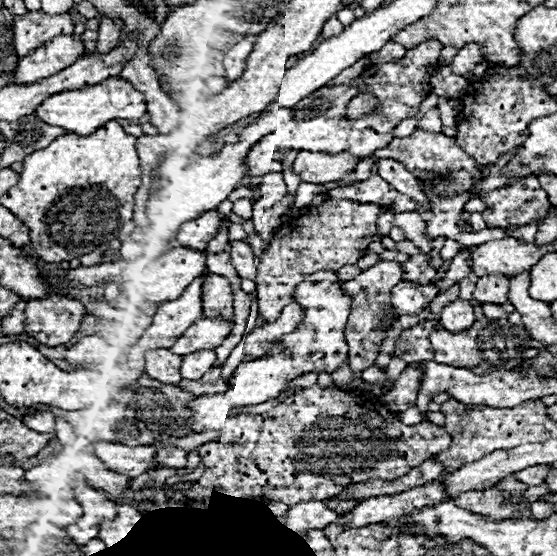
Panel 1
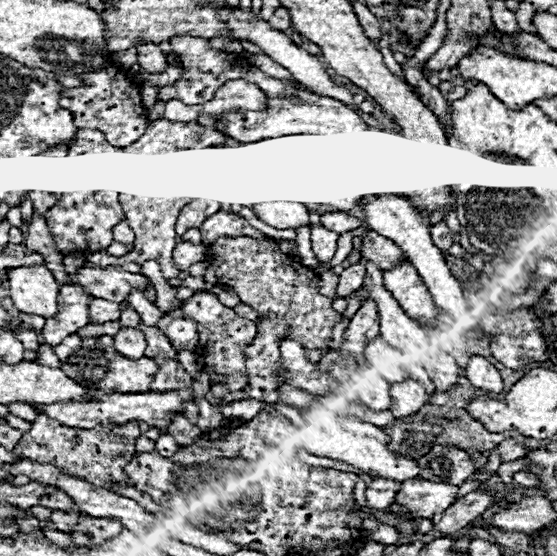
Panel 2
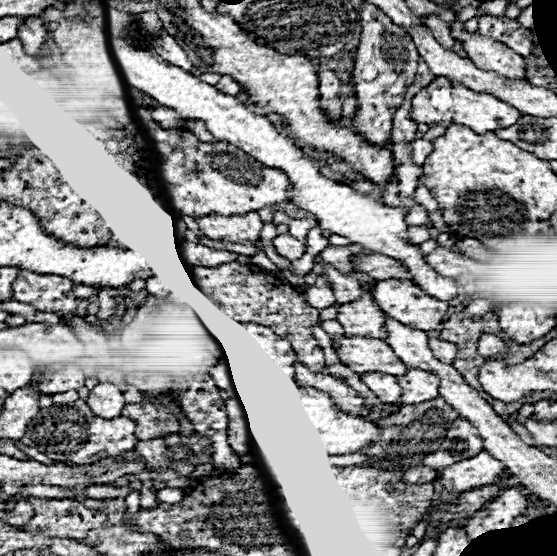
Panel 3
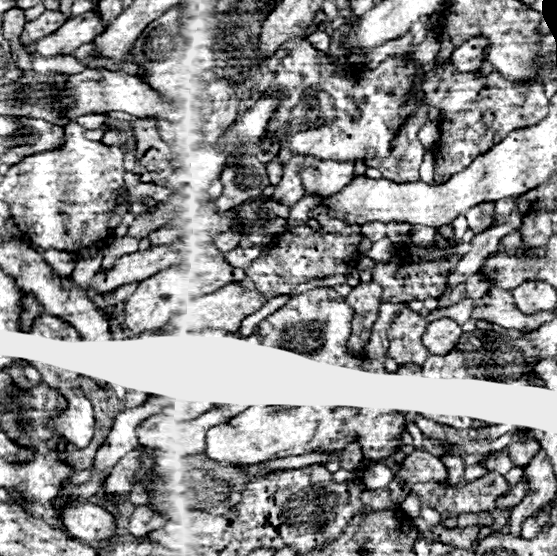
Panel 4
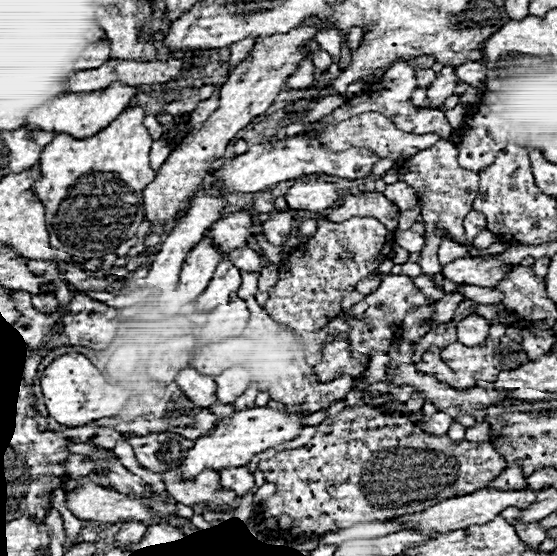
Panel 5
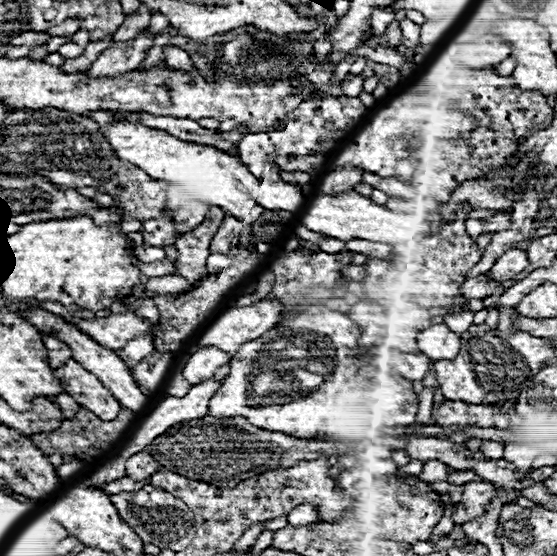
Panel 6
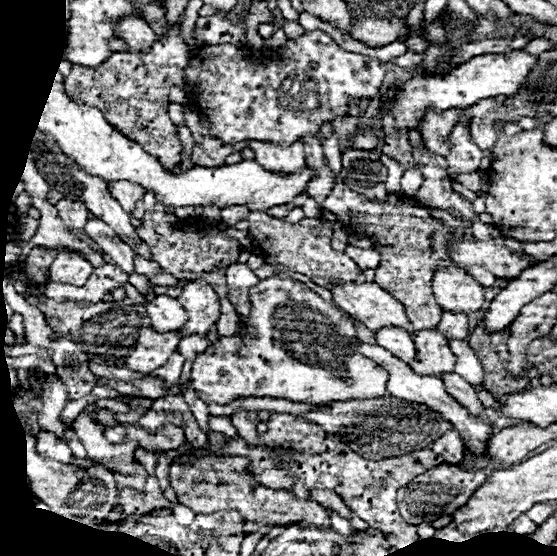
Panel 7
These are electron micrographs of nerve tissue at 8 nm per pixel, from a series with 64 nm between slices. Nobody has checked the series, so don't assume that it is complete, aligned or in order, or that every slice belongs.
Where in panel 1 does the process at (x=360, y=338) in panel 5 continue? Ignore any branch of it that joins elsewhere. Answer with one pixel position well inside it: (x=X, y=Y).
(x=372, y=312)

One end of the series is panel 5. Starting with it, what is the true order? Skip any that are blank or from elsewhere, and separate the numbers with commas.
5, 2, 1, 3, 4, 7, 6

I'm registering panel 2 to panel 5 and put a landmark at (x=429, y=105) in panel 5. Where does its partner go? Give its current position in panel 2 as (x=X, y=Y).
(x=173, y=80)

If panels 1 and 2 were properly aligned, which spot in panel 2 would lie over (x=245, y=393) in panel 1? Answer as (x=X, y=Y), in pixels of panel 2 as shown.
(x=322, y=443)

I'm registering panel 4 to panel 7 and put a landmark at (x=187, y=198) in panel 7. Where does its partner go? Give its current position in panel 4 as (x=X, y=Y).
(x=421, y=216)

